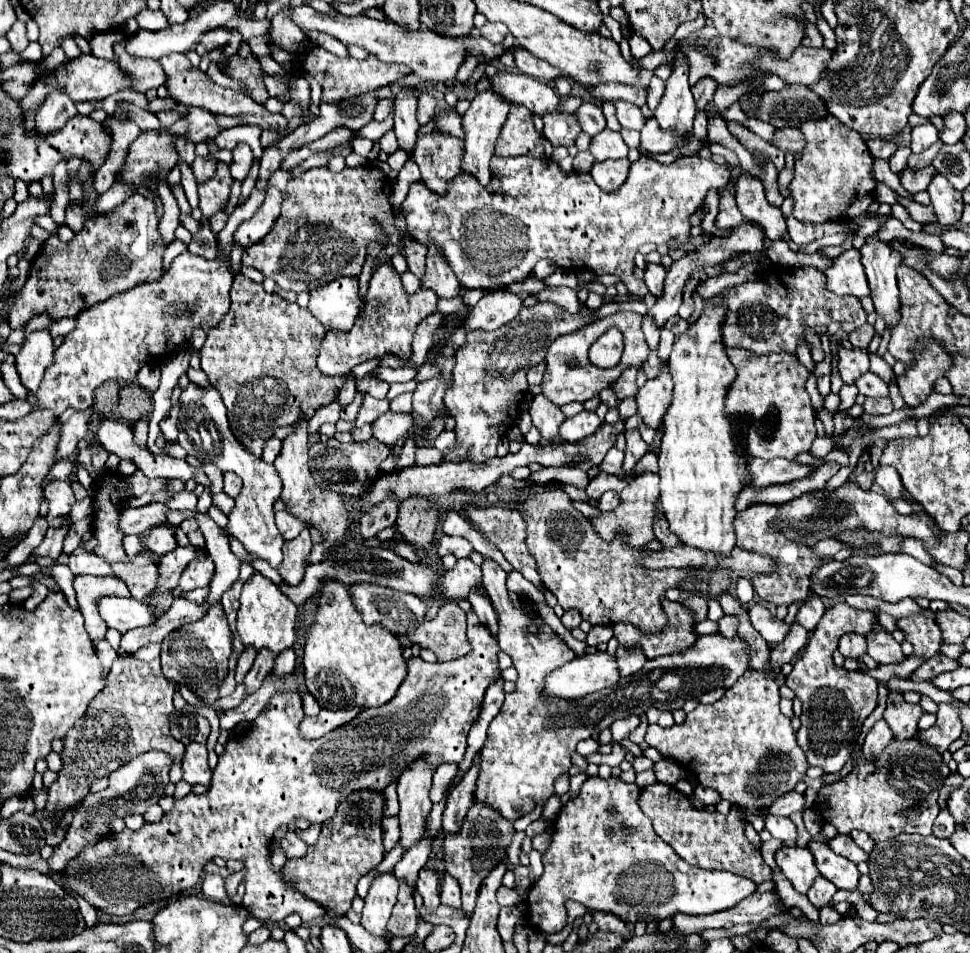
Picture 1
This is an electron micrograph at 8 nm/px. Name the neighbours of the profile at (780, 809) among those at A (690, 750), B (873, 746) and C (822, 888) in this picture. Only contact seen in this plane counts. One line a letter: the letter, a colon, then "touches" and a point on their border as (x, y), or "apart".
A: touches (779, 797)
B: apart
C: apart

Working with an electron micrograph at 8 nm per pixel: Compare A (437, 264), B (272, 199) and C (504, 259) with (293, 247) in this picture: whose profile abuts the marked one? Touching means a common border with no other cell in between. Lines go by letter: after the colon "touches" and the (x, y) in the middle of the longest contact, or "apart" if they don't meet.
A: touches (424, 262)
B: touches (273, 224)
C: touches (415, 238)

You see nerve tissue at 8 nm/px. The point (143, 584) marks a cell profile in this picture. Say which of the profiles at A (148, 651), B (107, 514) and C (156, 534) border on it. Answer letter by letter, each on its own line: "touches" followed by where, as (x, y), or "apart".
A: apart
B: touches (118, 561)
C: touches (150, 554)

